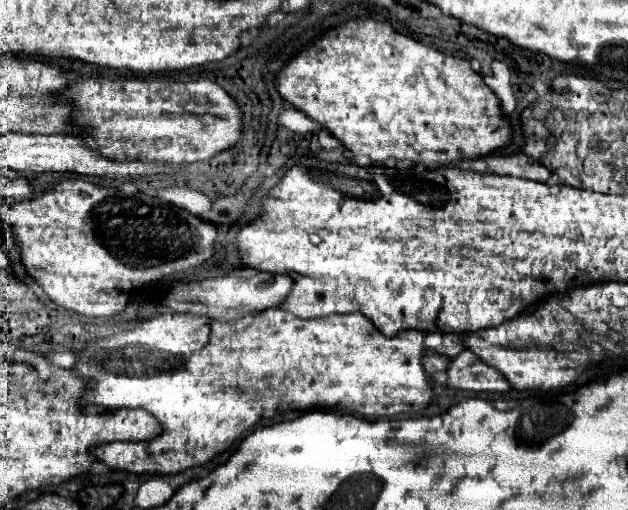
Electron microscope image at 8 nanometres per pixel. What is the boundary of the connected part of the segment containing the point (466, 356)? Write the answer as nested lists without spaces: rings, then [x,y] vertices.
[[[470,351],[458,353],[454,361],[456,363],[450,361],[446,369],[446,383],[448,379],[456,379],[458,389],[466,391],[506,391],[506,379],[494,367],[488,367],[480,363],[480,359],[474,359]]]

